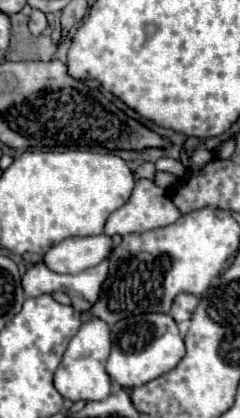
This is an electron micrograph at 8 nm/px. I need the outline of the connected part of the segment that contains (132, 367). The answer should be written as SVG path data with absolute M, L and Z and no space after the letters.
M143 313L111 325L111 355L107 361L107 373L111 381L119 383L123 389L135 389L175 369L183 355L183 337L173 317L167 313Z

